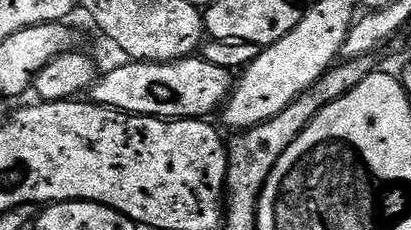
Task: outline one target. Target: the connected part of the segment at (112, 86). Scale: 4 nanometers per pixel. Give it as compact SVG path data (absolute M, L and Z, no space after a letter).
M200 55L178 61L129 61L124 64L98 76L87 94L92 104L131 113L134 117L209 119L228 101L235 84L230 70L215 67L215 63L207 63Z

